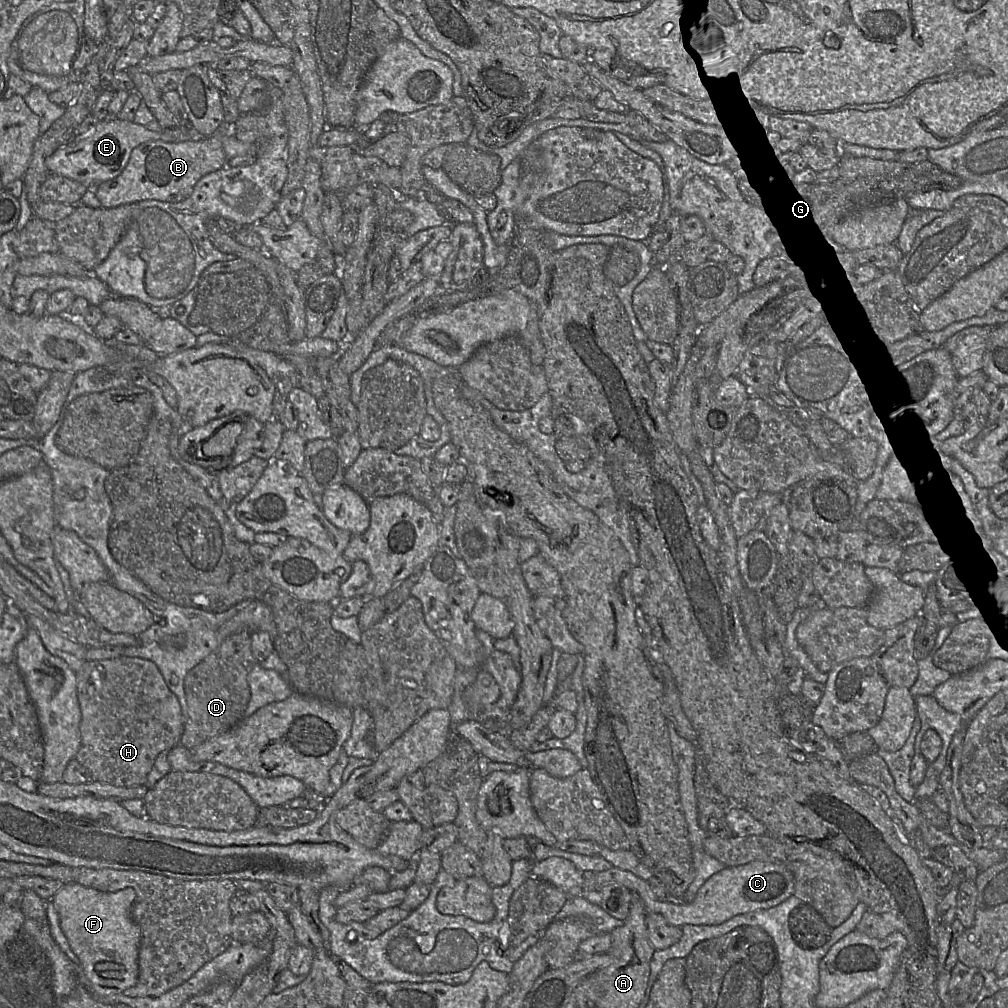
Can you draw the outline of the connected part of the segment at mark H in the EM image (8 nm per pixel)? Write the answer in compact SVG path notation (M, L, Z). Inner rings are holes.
M122 656L86 662L77 672L77 697L82 716L81 745L74 760L90 771L94 782L127 788L144 786L157 757L179 744L184 729L180 703L151 661Z

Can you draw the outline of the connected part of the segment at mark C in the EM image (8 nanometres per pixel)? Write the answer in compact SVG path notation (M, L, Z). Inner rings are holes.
M764 861L723 868L706 880L693 901L684 904L660 901L645 880L618 867L597 872L595 879L598 887L610 883L627 887L640 897L647 913L661 914L669 924L678 927L687 924L718 925L738 914L774 907L794 894L792 872L782 864Z

